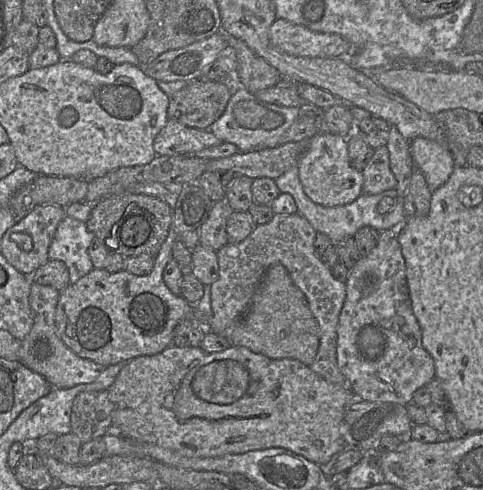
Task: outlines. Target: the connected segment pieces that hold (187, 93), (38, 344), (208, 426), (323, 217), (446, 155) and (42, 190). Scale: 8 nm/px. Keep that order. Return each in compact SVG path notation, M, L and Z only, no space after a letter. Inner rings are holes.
M202 78L187 82L169 97L168 119L207 130L223 114L234 89Z
M32 281L29 303L34 324L29 334L20 343L19 361L43 376L53 388L65 389L94 382L105 366L78 356L59 337L55 326L55 311L59 297L60 292L57 289Z
M172 344L158 354L140 356L126 362L127 364L121 369L107 391L108 398L113 404L111 412L113 431L135 443L151 443L195 458L220 457L269 448L284 448L319 466L325 465L334 454L341 453L347 448L342 437L342 421L347 405L356 399L355 393L351 388L344 388L327 382L315 373L310 366L298 360L289 358L271 359L243 346L231 345L224 351L208 353L200 347L177 347Z
M293 164L285 173L275 179L275 183L281 193L290 194L297 206L297 213L302 215L311 224L316 232L326 234L332 244L353 237L358 229L364 226L370 226L379 232L390 229L392 227L400 227L405 222L404 214L404 197L400 197L396 193L396 189L386 190L379 194L362 193L354 201L340 206L325 207L314 203L304 192L299 178L298 164ZM383 197L395 197L395 205L392 210L386 214L377 212L377 205Z
M416 137L409 143L414 167L423 174L431 192L450 177L455 164L448 147L434 140Z
M39 175L11 196L9 203L15 222L38 205L55 204L65 208L72 203L84 202L89 182L73 177Z

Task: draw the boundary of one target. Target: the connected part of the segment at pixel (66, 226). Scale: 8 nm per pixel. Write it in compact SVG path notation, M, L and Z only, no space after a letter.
M66 215L59 223L48 255L49 259L61 260L67 265L71 284L94 269L88 254L94 239L85 222Z

